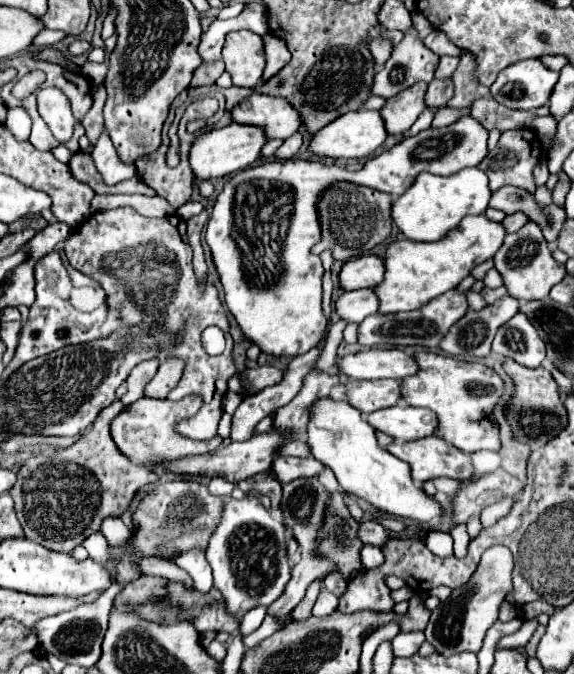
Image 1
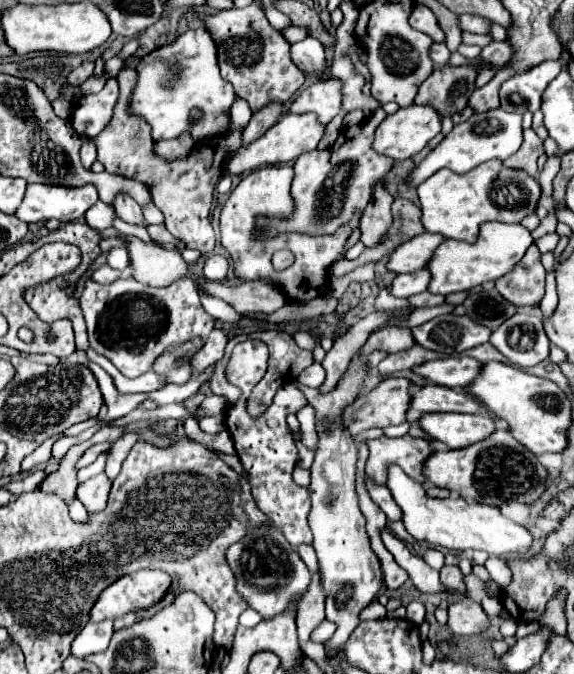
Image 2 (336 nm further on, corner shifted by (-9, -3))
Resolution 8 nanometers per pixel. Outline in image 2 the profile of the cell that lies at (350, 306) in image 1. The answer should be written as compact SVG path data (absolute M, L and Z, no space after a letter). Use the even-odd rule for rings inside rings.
M419 269L415 273L403 273L403 275L397 275L391 283L391 295L393 297L405 297L409 299L411 295L417 295L421 291L427 289L429 285L429 273L427 269Z

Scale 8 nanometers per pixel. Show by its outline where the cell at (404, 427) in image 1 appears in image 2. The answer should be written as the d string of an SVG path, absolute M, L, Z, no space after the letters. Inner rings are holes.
M427 413L419 419L419 427L431 437L445 443L449 449L459 449L483 441L495 431L495 421L483 413Z

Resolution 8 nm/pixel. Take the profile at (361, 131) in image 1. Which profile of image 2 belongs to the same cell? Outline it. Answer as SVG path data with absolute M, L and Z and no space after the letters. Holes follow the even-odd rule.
M409 105L409 107L401 107L397 113L387 115L383 119L383 123L377 127L375 131L375 139L373 139L373 149L385 157L391 159L409 159L415 153L419 153L437 133L441 131L441 117L435 113L435 109L431 107L423 107L423 105Z

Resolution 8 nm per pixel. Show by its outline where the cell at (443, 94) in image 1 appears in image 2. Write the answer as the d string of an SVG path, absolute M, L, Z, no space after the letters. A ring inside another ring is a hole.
M493 41L487 47L483 47L481 55L479 55L481 63L485 63L485 67L491 67L491 69L503 67L509 61L509 57L511 57L511 49L509 49L507 41L501 41L501 43Z

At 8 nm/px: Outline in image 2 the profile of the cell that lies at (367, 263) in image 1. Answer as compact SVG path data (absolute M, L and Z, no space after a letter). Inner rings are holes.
M421 233L413 237L411 241L399 245L391 253L387 261L387 269L391 273L413 273L423 269L441 241L443 237L435 237L435 233Z

